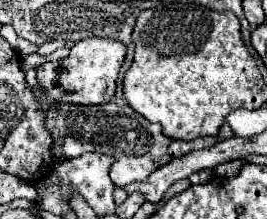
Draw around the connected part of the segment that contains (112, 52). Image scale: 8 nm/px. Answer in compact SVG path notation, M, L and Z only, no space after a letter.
M85 38L71 48L71 54L61 62L45 62L37 68L37 80L57 102L97 106L111 102L119 68L125 60L125 44L113 38Z

